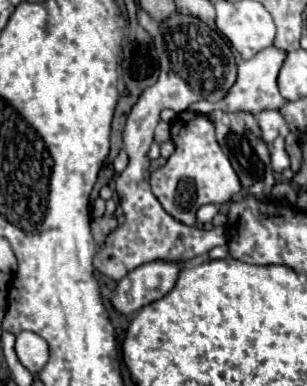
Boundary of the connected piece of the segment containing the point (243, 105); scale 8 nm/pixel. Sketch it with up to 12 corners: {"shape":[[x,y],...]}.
{"shape":[[275,45],[241,61],[221,103],[197,101],[195,113],[279,109],[277,75],[287,51]]}

